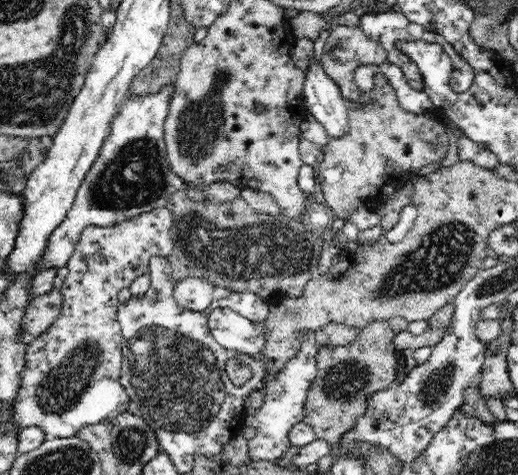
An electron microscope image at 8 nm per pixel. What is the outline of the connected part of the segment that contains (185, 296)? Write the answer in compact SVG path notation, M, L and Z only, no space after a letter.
M185 277L174 284L174 299L179 306L192 311L204 311L213 298L213 285L201 277Z

